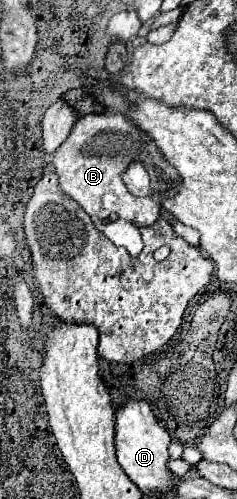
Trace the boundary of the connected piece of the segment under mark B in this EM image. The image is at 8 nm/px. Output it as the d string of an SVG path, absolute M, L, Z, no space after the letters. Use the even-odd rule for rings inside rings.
M87 114L79 118L69 138L53 154L53 164L63 192L89 212L97 230L101 230L115 246L127 248L131 256L137 256L143 250L139 228L151 226L161 218L159 202L167 196L167 192L171 196L171 192L179 186L179 174L171 162L165 160L141 128L133 126L121 114ZM99 136L111 136L111 152L99 152ZM115 144L119 144L119 152L115 152ZM133 158L143 162L151 176L151 194L145 198L133 196L123 182L123 174ZM113 214L119 218L113 218Z

